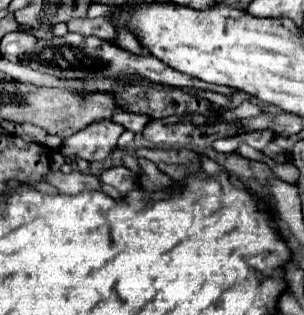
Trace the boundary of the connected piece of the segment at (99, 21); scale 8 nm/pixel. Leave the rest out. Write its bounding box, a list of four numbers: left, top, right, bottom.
[68,18,114,42]

